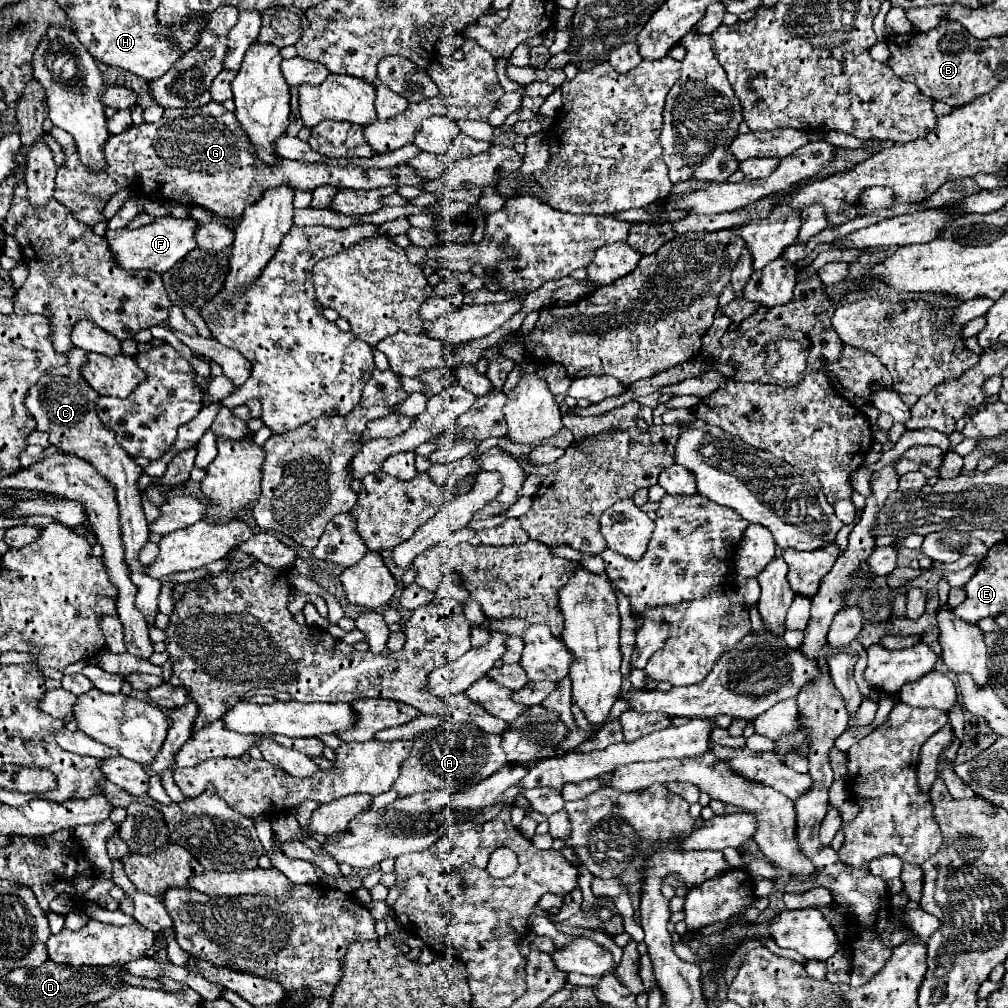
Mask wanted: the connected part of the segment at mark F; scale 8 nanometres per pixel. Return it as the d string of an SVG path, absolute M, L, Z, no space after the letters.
M158 217L154 223L144 225L140 229L116 229L106 231L108 249L112 259L122 269L148 269L154 273L166 273L176 261L180 261L188 251L196 247L192 241L192 233L196 229L194 219L172 219L172 217Z

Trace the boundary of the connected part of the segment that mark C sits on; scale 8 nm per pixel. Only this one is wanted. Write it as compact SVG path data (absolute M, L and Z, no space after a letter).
M70 349L68 353L68 365L62 365L60 369L54 369L52 373L46 373L30 391L24 401L26 409L32 413L32 417L38 423L40 431L46 431L50 435L50 443L62 449L64 453L72 453L80 459L86 459L104 475L114 487L116 487L116 499L120 505L120 525L122 525L122 541L126 547L126 561L128 567L132 567L132 581L138 585L136 605L140 605L140 611L148 617L148 623L154 623L154 615L158 613L158 593L160 593L160 581L148 577L144 573L144 565L138 561L140 549L148 543L148 523L144 519L142 503L140 503L140 491L138 491L138 477L142 475L142 467L138 467L120 445L116 445L116 437L112 435L112 429L106 425L100 425L100 419L96 417L96 397L100 397L84 379L80 379L80 365L84 365L86 355L82 349Z

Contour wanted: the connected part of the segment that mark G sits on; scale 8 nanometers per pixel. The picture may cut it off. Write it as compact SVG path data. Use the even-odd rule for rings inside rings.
M214 101L196 109L166 109L162 119L156 123L132 125L120 135L110 135L102 147L106 159L104 171L88 169L80 161L72 137L62 129L52 127L52 137L56 137L64 149L64 155L68 157L68 165L64 165L64 169L58 169L54 199L60 201L78 221L94 227L100 221L108 221L102 215L102 209L110 197L134 183L138 183L140 191L146 197L154 197L158 191L158 195L162 195L166 201L178 203L182 195L186 195L192 203L234 219L240 219L244 209L258 201L264 189L272 189L282 183L292 185L292 189L316 189L330 183L338 189L366 191L388 185L424 185L420 177L414 177L414 171L408 169L408 165L396 165L390 169L360 169L350 165L340 169L324 163L280 159L276 167L268 167L256 157L246 133L242 133L242 129L236 125L236 115ZM244 141L248 141L248 149L244 149Z

